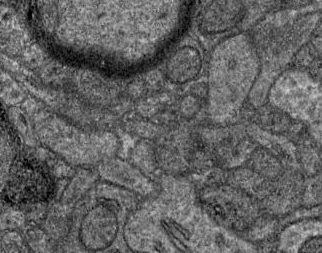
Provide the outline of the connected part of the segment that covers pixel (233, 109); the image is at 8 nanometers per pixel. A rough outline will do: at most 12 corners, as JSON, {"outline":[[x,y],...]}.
{"outline":[[250,32],[208,54],[207,122],[240,123],[260,70]]}

